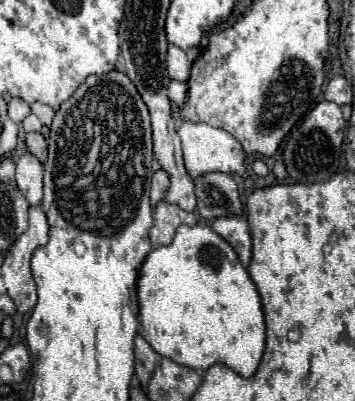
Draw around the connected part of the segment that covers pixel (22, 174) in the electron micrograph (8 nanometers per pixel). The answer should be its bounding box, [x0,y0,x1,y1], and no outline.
[16,154,42,206]

